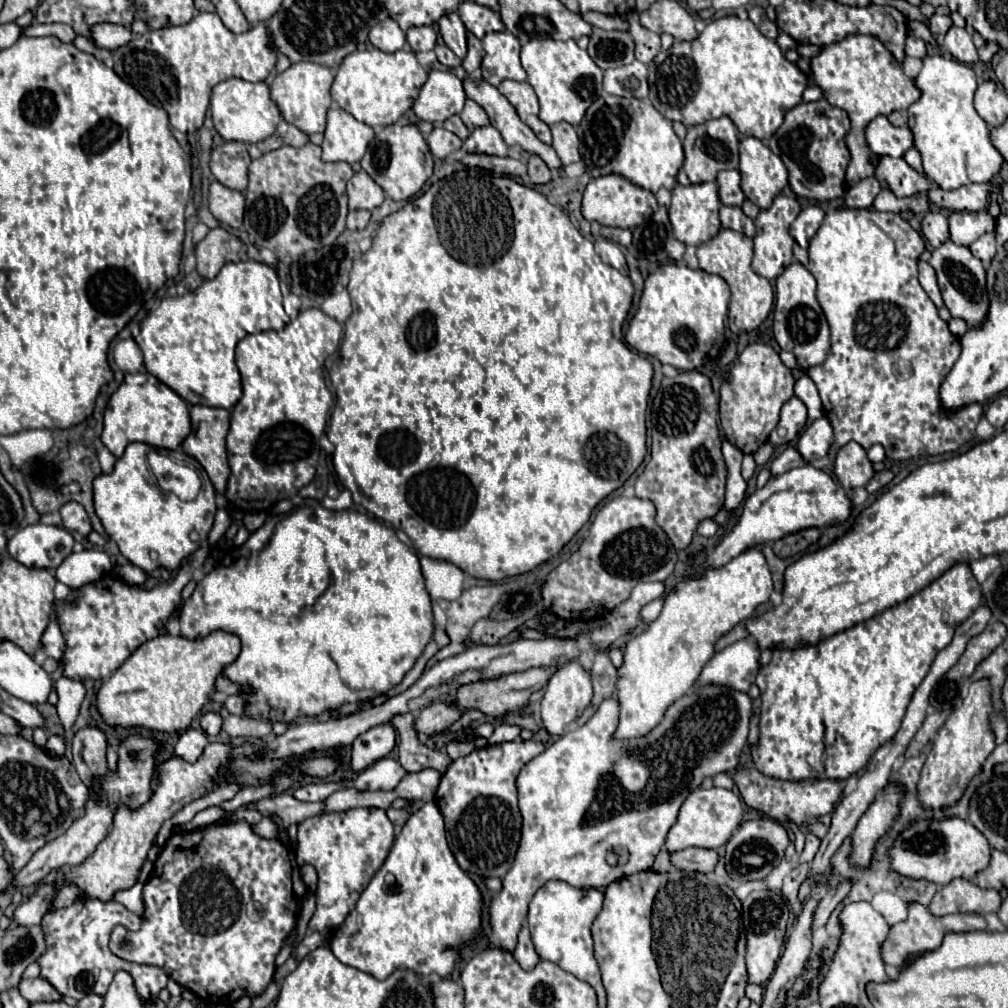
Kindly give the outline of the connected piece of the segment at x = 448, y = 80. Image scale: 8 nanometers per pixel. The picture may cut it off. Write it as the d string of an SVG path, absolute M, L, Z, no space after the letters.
M430 70L412 110L420 120L440 124L446 118L460 114L464 102L466 94L460 78L456 78L450 70Z

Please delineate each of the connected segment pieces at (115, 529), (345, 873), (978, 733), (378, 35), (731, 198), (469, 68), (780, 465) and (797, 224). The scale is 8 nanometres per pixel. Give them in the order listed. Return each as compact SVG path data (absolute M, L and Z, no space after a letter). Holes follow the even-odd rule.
M132 442L126 446L124 454L116 460L114 470L110 474L100 474L94 478L94 508L106 534L118 544L120 554L130 560L134 566L140 566L146 572L154 568L174 570L180 566L180 560L192 554L198 544L194 544L188 534L196 530L204 540L214 524L216 504L214 504L214 486L208 480L206 472L202 478L202 490L196 500L182 502L172 492L164 492L156 476L148 472L146 454L150 446L142 442ZM152 546L152 548L150 548ZM152 554L158 554L152 560Z
M380 808L332 812L300 822L298 844L294 850L296 862L298 866L314 866L318 874L316 910L308 922L308 930L320 932L330 938L340 928L340 924L344 924L362 890L384 864L392 842L394 824L386 816L386 810Z
M982 678L970 684L970 692L964 698L960 710L954 710L950 714L950 718L946 720L946 728L938 732L934 746L924 762L918 784L920 804L924 804L924 808L942 808L946 804L958 802L970 778L982 768L986 756L990 756L990 752L996 746L994 732L990 728L990 716L992 716L992 688L990 682Z
M386 18L370 30L370 42L382 52L396 52L406 44L406 34L392 18Z
M724 170L716 178L718 182L718 196L722 204L742 206L744 194L740 190L740 172L738 170Z
M468 34L468 52L466 52L466 56L464 56L464 64L462 64L464 70L466 70L468 74L472 74L476 68L480 68L482 58L484 58L482 42L480 42L476 36Z
M788 446L778 458L774 458L774 462L770 464L770 472L772 472L774 476L778 476L778 474L784 474L784 472L788 472L788 470L792 470L792 468L802 466L802 464L804 464L804 458L800 456L800 452L798 452L796 448Z
M806 206L806 208L802 208L798 218L790 226L792 238L802 248L808 248L808 240L816 234L816 230L822 224L822 220L824 220L824 210L820 206Z

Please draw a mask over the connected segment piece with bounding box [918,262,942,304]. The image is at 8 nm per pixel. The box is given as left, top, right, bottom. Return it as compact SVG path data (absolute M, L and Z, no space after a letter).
M918 262L918 280L920 280L922 288L926 290L926 294L932 298L932 302L940 304L942 296L936 286L936 274L932 272L932 266L928 262Z

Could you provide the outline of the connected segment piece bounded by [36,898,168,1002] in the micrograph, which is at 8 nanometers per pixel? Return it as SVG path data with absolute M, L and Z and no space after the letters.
M80 898L68 908L46 912L40 922L44 930L46 952L36 958L36 964L40 966L40 976L48 980L62 996L82 1000L86 994L104 994L98 990L109 988L115 972L126 970L134 980L139 997L144 1002L154 1002L160 990L166 988L168 976L162 968L140 966L140 964L136 966L132 962L112 956L108 948L108 936L116 924L122 924L128 930L138 930L140 918L116 900L104 902L98 898Z

